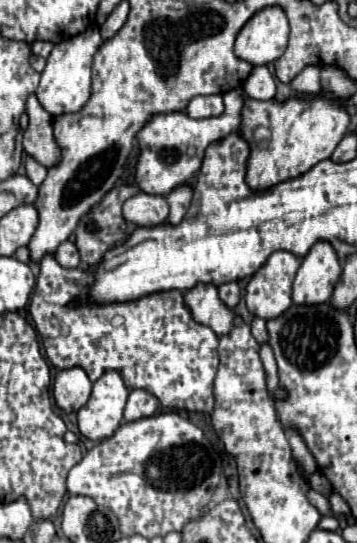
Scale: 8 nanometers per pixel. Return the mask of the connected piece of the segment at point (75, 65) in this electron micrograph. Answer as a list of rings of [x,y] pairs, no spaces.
[[[90,27],[80,35],[74,35],[62,43],[58,43],[48,61],[46,69],[42,71],[40,85],[36,89],[36,97],[40,105],[52,115],[64,115],[64,113],[76,113],[80,111],[92,93],[92,77],[90,77],[90,65],[92,65],[92,55],[98,51],[102,45],[102,37],[98,33],[98,27]]]

